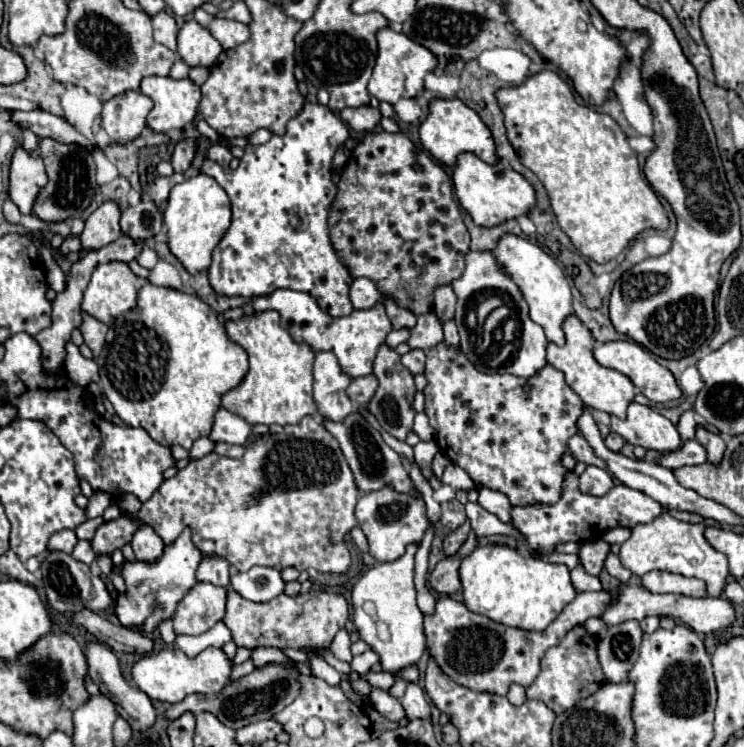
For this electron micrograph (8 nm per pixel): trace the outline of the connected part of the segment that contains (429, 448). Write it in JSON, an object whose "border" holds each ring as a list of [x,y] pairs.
{"border":[[[418,442],[414,446],[414,462],[418,464],[418,468],[426,480],[430,480],[430,476],[432,476],[432,458],[436,456],[436,452],[438,452],[436,442]]]}

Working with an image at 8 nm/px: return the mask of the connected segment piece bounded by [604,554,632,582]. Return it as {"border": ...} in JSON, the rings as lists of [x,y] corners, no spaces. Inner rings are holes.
{"border":[[[608,554],[604,566],[606,566],[608,574],[617,578],[620,582],[627,582],[632,575],[632,572],[628,572],[628,568],[624,568],[624,566],[620,564],[620,558],[618,558],[616,554]],[[626,574],[628,574],[628,576],[626,576]]]}

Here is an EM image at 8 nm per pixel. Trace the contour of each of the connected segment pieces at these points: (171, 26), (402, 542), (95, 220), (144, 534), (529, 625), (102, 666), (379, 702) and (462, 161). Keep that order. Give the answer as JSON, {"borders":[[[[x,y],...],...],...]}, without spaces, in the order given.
{"borders":[[[[160,12],[160,14],[152,16],[152,24],[154,24],[154,40],[168,46],[170,50],[176,50],[178,26],[176,26],[174,16],[168,12]]],[[[414,486],[412,492],[396,492],[394,488],[380,488],[380,492],[366,492],[356,504],[356,518],[364,530],[370,554],[378,562],[392,562],[404,554],[408,544],[418,544],[424,532],[432,526],[426,514],[426,502],[420,490]]],[[[114,200],[104,202],[98,206],[86,220],[84,232],[80,234],[80,240],[86,248],[98,250],[116,238],[120,238],[120,208]]],[[[140,524],[132,536],[132,548],[138,560],[156,560],[162,554],[164,542],[160,540],[160,536],[156,536],[154,528],[148,528],[148,524]]],[[[504,544],[478,546],[462,560],[460,580],[464,586],[464,604],[472,612],[488,616],[504,626],[538,632],[554,622],[564,606],[570,604],[578,594],[564,564],[550,564]]],[[[90,640],[84,646],[84,654],[86,654],[86,660],[88,660],[88,676],[96,682],[96,686],[100,688],[100,692],[106,694],[116,704],[118,714],[122,718],[126,718],[134,730],[146,730],[146,728],[150,728],[154,724],[154,720],[156,720],[154,706],[152,706],[150,698],[144,696],[144,692],[140,692],[136,686],[128,686],[128,682],[120,674],[120,666],[118,666],[118,660],[112,654],[112,650],[106,644]]],[[[374,688],[372,694],[370,694],[370,702],[372,706],[382,714],[386,716],[388,720],[396,720],[400,722],[404,718],[404,708],[400,704],[398,698],[394,698],[390,692],[386,690],[380,690],[380,688]]],[[[470,152],[458,156],[452,180],[454,180],[454,192],[458,202],[472,216],[474,224],[484,228],[492,228],[506,220],[524,216],[536,204],[534,188],[528,184],[528,180],[524,180],[524,176],[520,176],[512,168],[504,168],[500,162],[496,166],[490,166]]]]}

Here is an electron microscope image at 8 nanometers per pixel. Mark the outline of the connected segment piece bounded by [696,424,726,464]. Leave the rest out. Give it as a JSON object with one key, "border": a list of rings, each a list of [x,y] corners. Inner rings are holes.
{"border":[[[696,426],[696,440],[700,442],[700,444],[704,444],[704,448],[706,448],[706,452],[708,452],[708,460],[712,462],[712,464],[718,464],[720,460],[722,460],[722,454],[724,454],[724,448],[726,448],[726,444],[724,444],[724,440],[718,436],[718,434],[712,434],[712,432],[708,432],[704,426]]]}

